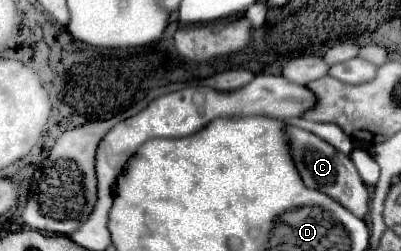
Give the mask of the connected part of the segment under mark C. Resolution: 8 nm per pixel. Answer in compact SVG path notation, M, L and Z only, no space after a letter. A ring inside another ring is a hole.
M288 127L288 137L290 137L290 145L292 145L294 163L300 171L306 187L324 191L326 195L336 199L342 207L352 211L356 217L364 219L370 211L370 193L368 193L368 187L364 185L364 181L360 179L352 159L344 153L338 153L330 143L312 135L310 131L304 131L298 127Z

